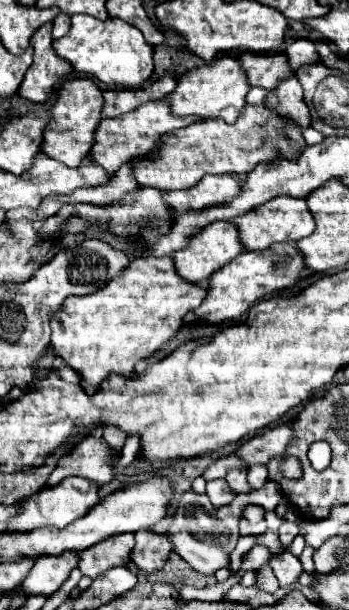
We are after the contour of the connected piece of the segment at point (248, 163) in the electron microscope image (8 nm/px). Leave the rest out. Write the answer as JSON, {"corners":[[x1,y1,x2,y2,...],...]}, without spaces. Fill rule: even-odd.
{"corners":[[263,105,245,107,249,109,249,115,239,115,235,123,223,123,223,119,203,119,179,131,173,131,173,135,163,135,163,139,159,139,159,149,153,151,155,159,151,159,151,163,139,163,139,167,131,167,137,185,157,187,163,191,189,189,209,173,251,173,255,165,275,159,277,153,289,159,295,159,299,155,299,151,305,147,299,125],[281,131,285,131,289,139,285,139]]}

